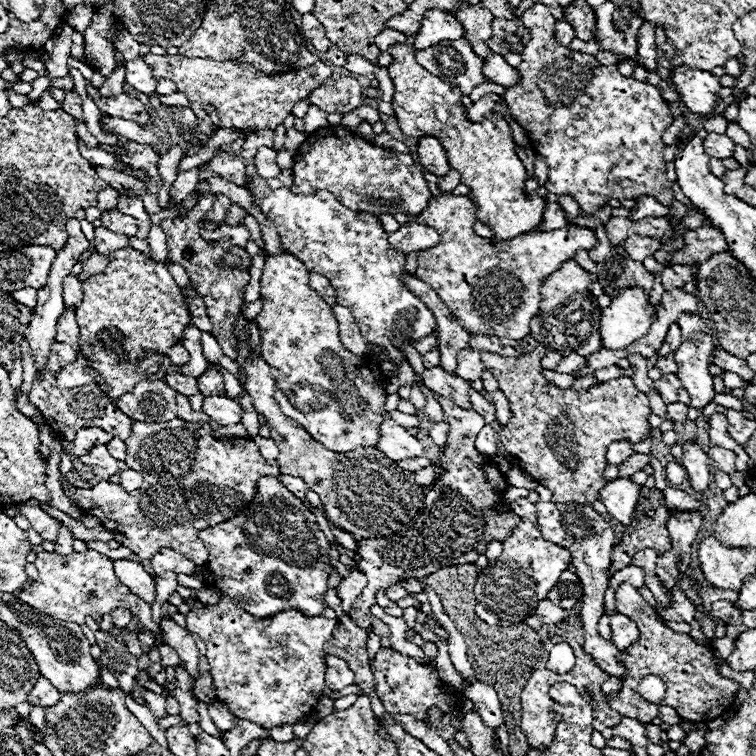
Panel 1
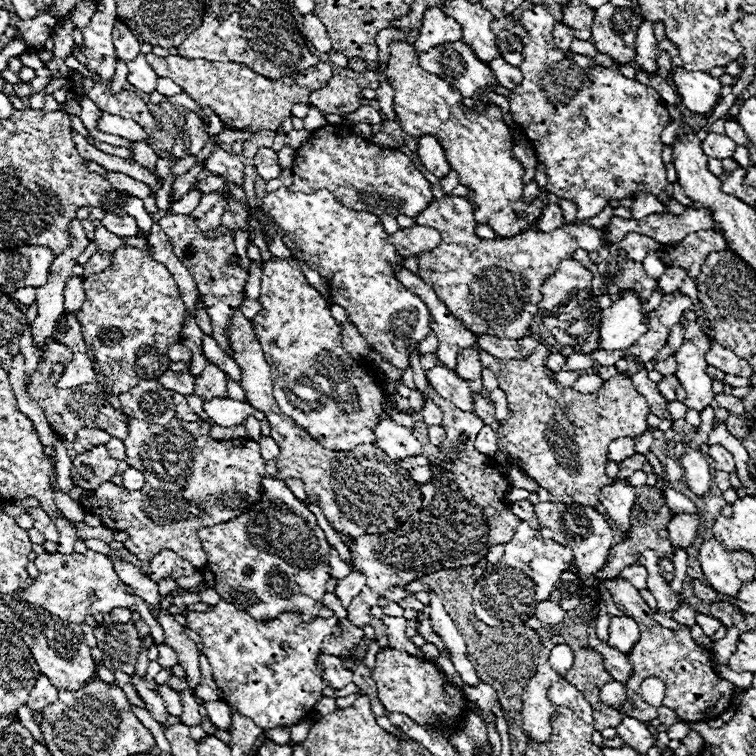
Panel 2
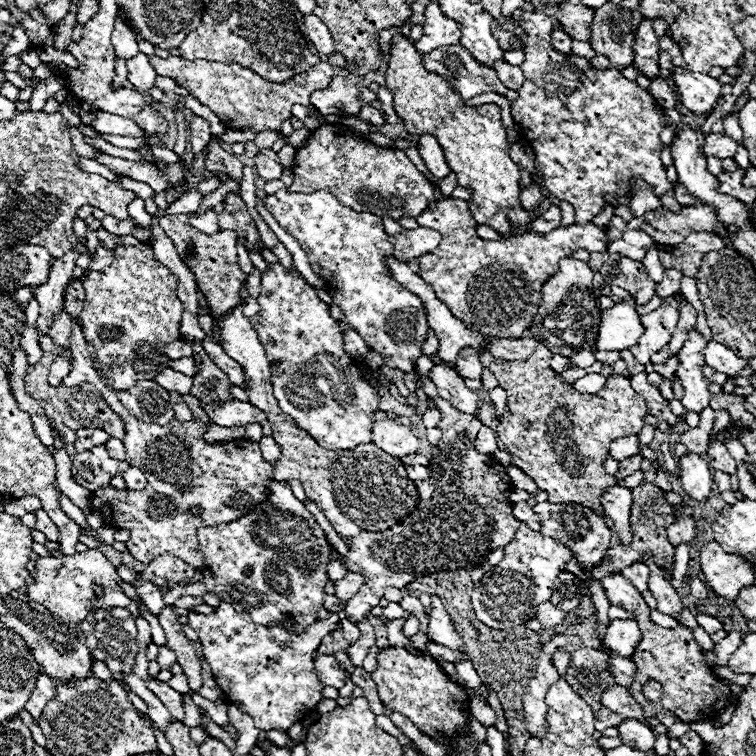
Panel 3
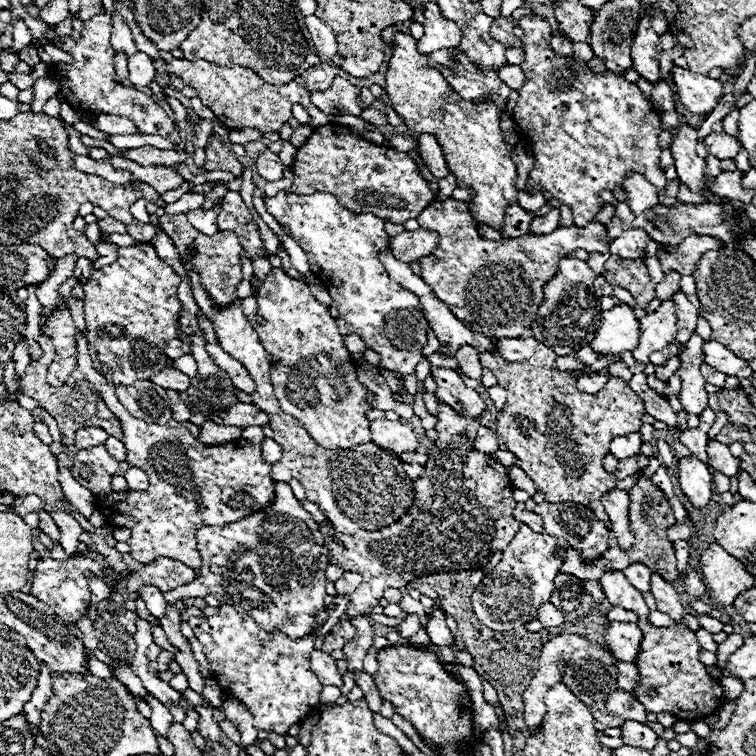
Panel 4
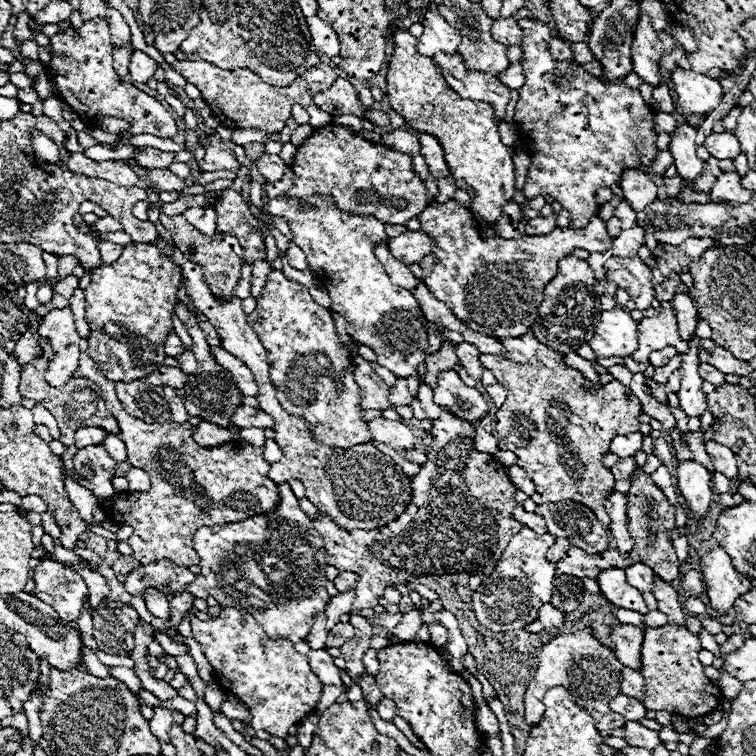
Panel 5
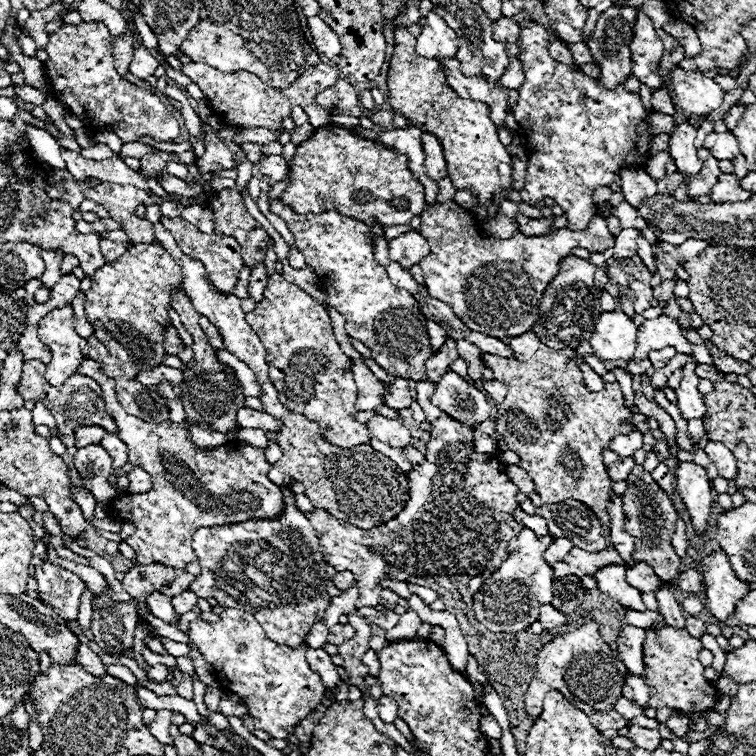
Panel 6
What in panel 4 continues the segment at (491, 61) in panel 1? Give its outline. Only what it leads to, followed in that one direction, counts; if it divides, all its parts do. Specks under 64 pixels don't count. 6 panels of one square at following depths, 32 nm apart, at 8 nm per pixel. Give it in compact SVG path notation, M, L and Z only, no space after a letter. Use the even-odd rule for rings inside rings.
M508 64L508 66L500 68L498 76L512 90L518 90L524 84L524 74L522 74L522 68L518 64Z

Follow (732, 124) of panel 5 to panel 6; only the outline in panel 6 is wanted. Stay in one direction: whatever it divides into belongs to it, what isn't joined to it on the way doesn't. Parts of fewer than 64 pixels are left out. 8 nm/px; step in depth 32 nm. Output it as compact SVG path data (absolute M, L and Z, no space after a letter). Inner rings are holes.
M738 102L736 106L730 108L730 112L724 116L724 124L728 126L728 130L732 130L736 126L736 122L742 118L744 110L746 110L746 104L742 104L742 102Z

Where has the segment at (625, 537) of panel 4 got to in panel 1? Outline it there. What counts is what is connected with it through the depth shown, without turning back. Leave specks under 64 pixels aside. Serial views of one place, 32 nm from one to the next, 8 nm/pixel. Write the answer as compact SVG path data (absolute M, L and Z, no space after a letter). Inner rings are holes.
M630 476L616 478L602 488L600 502L606 506L608 514L614 520L628 526L632 512L634 512L634 506L638 502L638 490L640 490L640 486L636 486Z

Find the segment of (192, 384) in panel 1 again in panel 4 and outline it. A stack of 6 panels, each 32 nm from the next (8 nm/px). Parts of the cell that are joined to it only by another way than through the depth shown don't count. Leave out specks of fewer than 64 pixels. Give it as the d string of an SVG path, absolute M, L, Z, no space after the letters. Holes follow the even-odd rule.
M172 366L162 368L162 372L158 372L154 378L150 378L150 382L158 384L162 388L178 390L178 392L186 392L186 388L190 386L190 378Z

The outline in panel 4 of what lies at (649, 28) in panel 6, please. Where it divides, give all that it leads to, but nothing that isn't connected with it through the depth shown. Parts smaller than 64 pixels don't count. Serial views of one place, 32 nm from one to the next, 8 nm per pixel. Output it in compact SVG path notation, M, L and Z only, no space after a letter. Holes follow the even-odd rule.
M642 16L634 34L634 44L632 44L632 60L634 60L632 68L642 78L654 84L660 80L660 72L658 72L660 54L662 54L662 46L658 40L658 34L652 30L650 18Z

